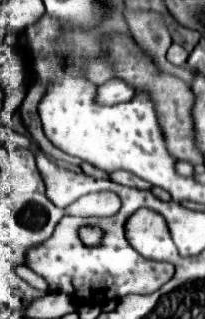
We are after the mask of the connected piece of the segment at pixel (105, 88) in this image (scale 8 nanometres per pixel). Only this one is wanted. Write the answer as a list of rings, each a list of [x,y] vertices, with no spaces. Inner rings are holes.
[[[109,80],[105,84],[101,84],[97,88],[97,102],[103,106],[111,106],[111,104],[119,104],[119,102],[127,102],[135,96],[135,90],[127,84],[123,84],[123,80]]]

